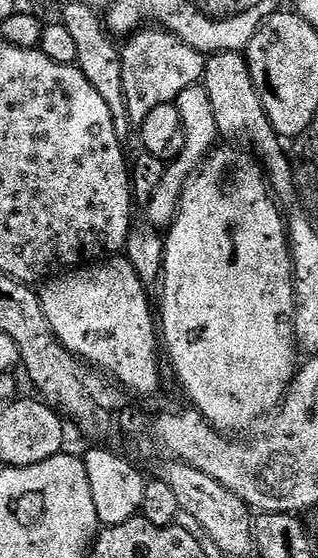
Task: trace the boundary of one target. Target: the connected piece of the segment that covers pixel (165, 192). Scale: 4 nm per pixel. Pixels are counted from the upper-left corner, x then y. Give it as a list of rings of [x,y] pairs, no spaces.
[[[202,84],[185,88],[185,92],[181,92],[181,96],[175,98],[173,105],[179,109],[183,117],[185,148],[183,149],[183,155],[166,167],[164,178],[160,183],[156,184],[152,192],[152,198],[145,203],[145,209],[147,209],[146,225],[154,228],[170,227],[175,214],[179,210],[179,201],[183,195],[184,188],[187,187],[187,183],[191,181],[193,175],[203,165],[207,155],[211,153],[216,145],[215,138],[218,139],[220,137],[217,120],[213,120],[211,115],[209,92],[205,92]]]

